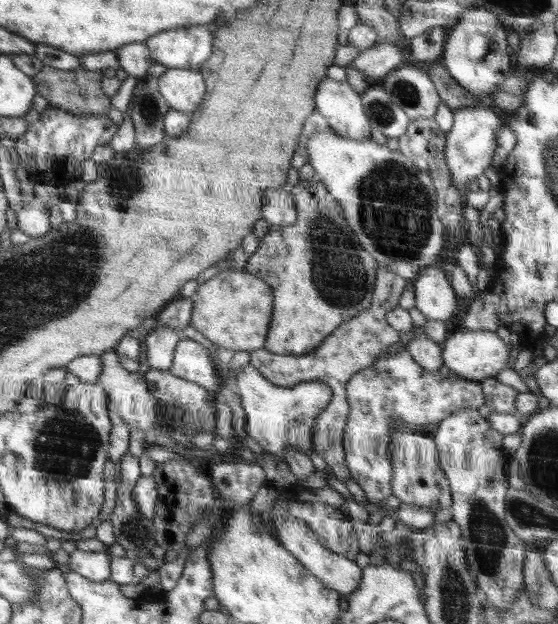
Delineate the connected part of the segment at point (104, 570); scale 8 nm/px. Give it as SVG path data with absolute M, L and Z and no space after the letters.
M76 549L69 554L68 568L94 582L108 581L111 578L111 557L105 552L86 552Z

